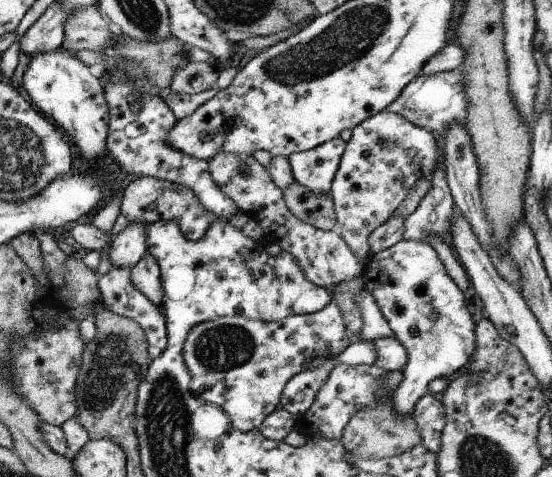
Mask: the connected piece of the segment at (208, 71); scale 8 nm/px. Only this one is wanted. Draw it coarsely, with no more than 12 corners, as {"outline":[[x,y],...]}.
{"outline":[[189,61],[175,69],[170,88],[196,95],[213,88],[214,63]]}

